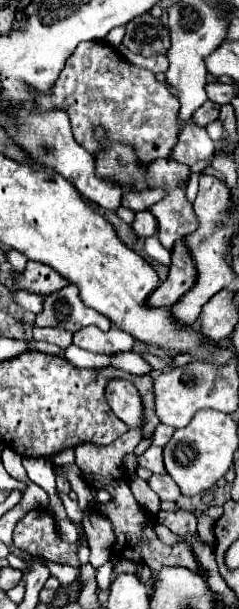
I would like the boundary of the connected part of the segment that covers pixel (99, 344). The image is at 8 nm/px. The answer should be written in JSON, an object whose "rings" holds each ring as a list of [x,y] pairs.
{"rings":[[[84,327],[80,331],[74,333],[74,345],[88,349],[92,353],[126,353],[132,351],[134,347],[134,337],[130,337],[128,333],[112,327],[110,331],[100,331],[98,327]]]}

